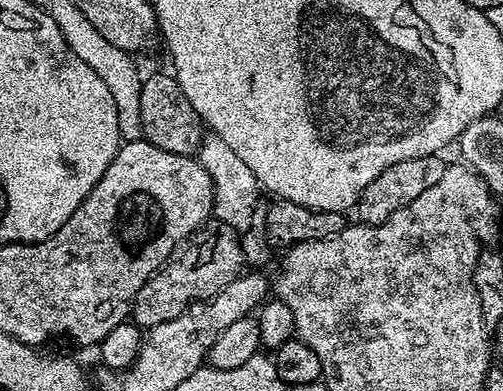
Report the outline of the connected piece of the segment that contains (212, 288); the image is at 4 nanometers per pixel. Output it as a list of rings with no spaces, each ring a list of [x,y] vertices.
[[[206,223],[182,250],[182,257],[176,256],[166,263],[136,294],[131,312],[132,322],[142,329],[154,327],[179,317],[191,304],[221,292],[244,272],[245,255],[239,238],[239,233],[225,223]]]

